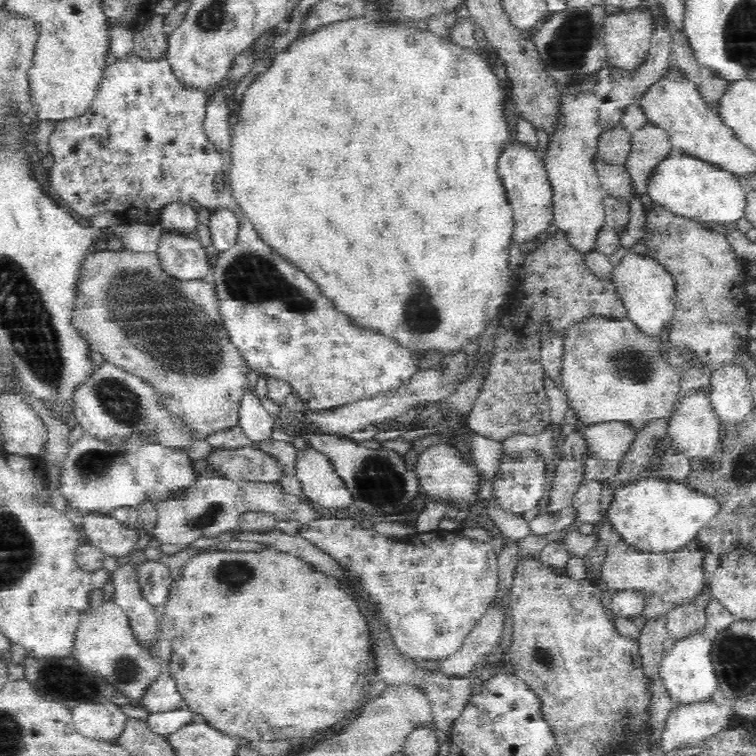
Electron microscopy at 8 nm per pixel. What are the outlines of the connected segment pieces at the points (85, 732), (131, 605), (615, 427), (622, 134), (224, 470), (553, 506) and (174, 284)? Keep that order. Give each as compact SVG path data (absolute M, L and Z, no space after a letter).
M78 702L70 708L74 727L84 738L116 743L124 731L126 714L112 703Z
M122 564L111 572L113 601L129 616L134 634L144 643L154 640L158 629L159 610L146 599L138 582L137 567Z
M598 423L579 429L586 439L589 456L600 460L619 460L626 454L636 431L626 423Z
M621 123L603 132L598 141L597 156L602 163L614 166L626 164L631 151L631 134L624 130Z
M254 445L228 450L214 449L207 460L219 476L232 480L276 482L288 476L278 458Z
M564 458L554 465L554 478L550 479L550 496L548 496L548 515L560 512L571 506L574 492L583 482L584 461L566 460Z
M102 241L95 244L85 255L81 267L78 268L78 278L74 282L74 300L72 300L72 312L70 312L70 325L80 334L82 341L88 345L88 350L102 354L106 363L110 363L144 381L146 385L152 387L152 391L158 395L158 403L162 409L166 409L168 414L180 420L181 426L188 427L193 436L198 438L208 438L211 434L232 428L239 424L238 404L247 386L246 374L249 366L244 355L236 348L236 345L229 339L226 331L224 316L221 315L220 305L215 291L215 283L205 282L201 278L190 278L190 280L180 280L168 274L162 267L162 262L157 252L134 251L124 248L120 252L107 250Z

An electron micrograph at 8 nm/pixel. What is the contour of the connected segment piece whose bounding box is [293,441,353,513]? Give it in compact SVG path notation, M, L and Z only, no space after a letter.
M298 441L294 469L293 476L301 482L303 496L310 502L335 513L353 500L350 489L325 452Z

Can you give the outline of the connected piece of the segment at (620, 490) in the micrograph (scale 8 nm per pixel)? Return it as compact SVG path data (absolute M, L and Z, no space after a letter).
M642 475L614 488L606 513L619 538L646 552L662 552L682 548L694 539L696 532L718 514L718 500L664 476Z

